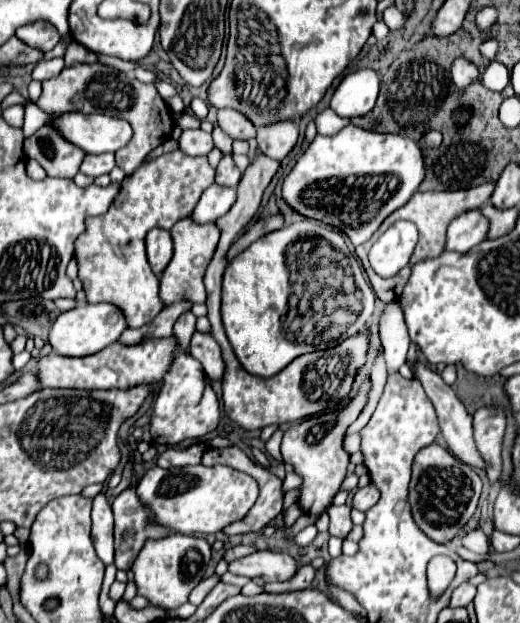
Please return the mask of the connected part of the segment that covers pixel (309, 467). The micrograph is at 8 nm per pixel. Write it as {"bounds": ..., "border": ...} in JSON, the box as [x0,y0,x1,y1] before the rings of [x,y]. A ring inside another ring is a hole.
{"bounds":[281,386,369,514],"border":[[[363,386],[359,394],[351,398],[349,404],[343,406],[339,412],[327,412],[327,414],[313,416],[313,418],[295,422],[285,430],[285,436],[281,442],[281,456],[285,462],[293,464],[295,472],[303,476],[303,486],[301,486],[303,492],[299,496],[299,504],[303,506],[307,514],[323,512],[327,504],[331,504],[333,496],[337,494],[345,478],[347,464],[349,464],[349,454],[345,454],[343,450],[343,434],[345,434],[345,428],[353,422],[351,418],[363,410],[369,392],[369,386]]]}

